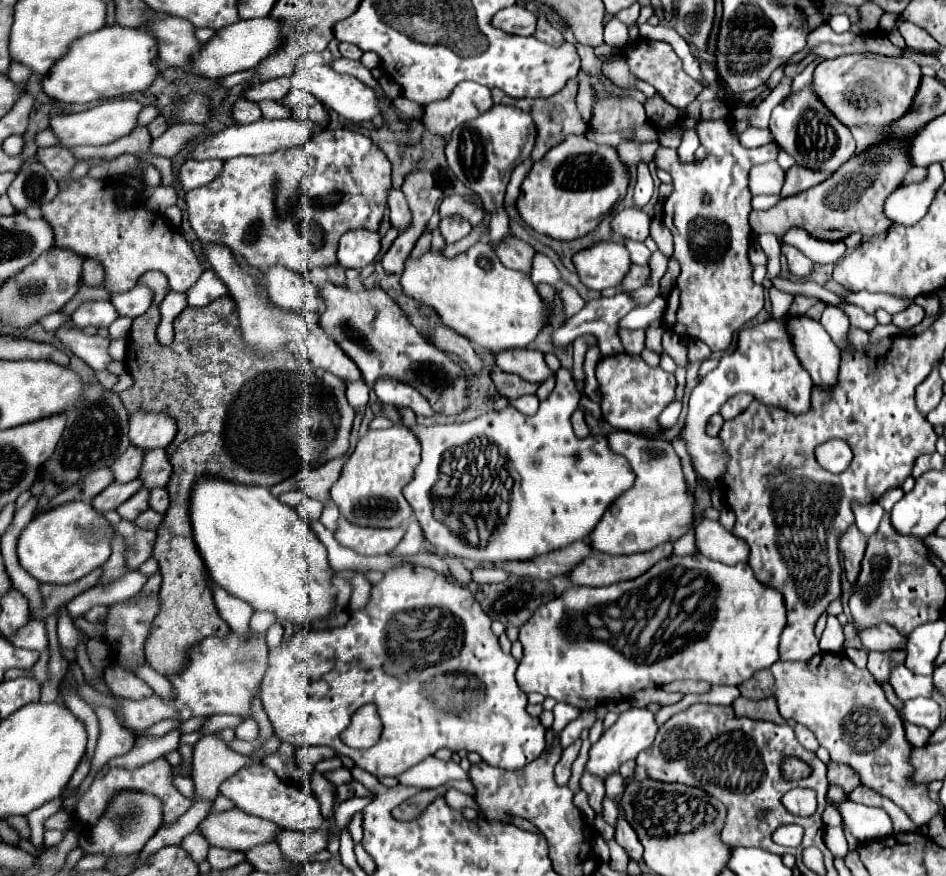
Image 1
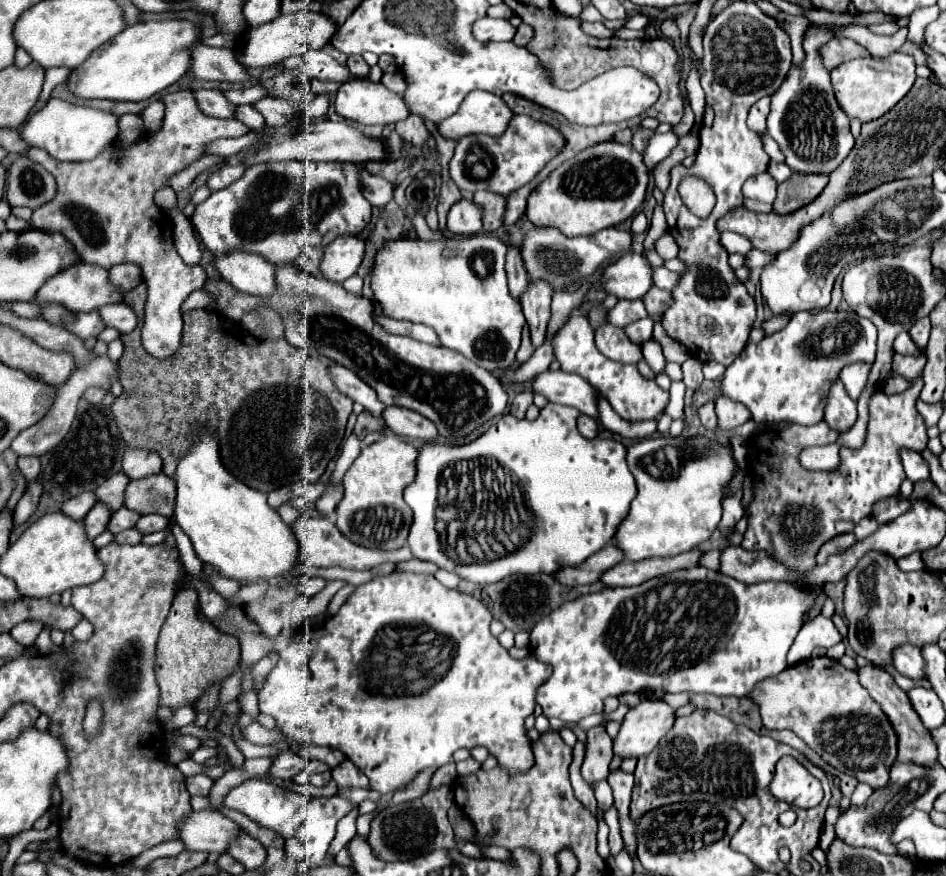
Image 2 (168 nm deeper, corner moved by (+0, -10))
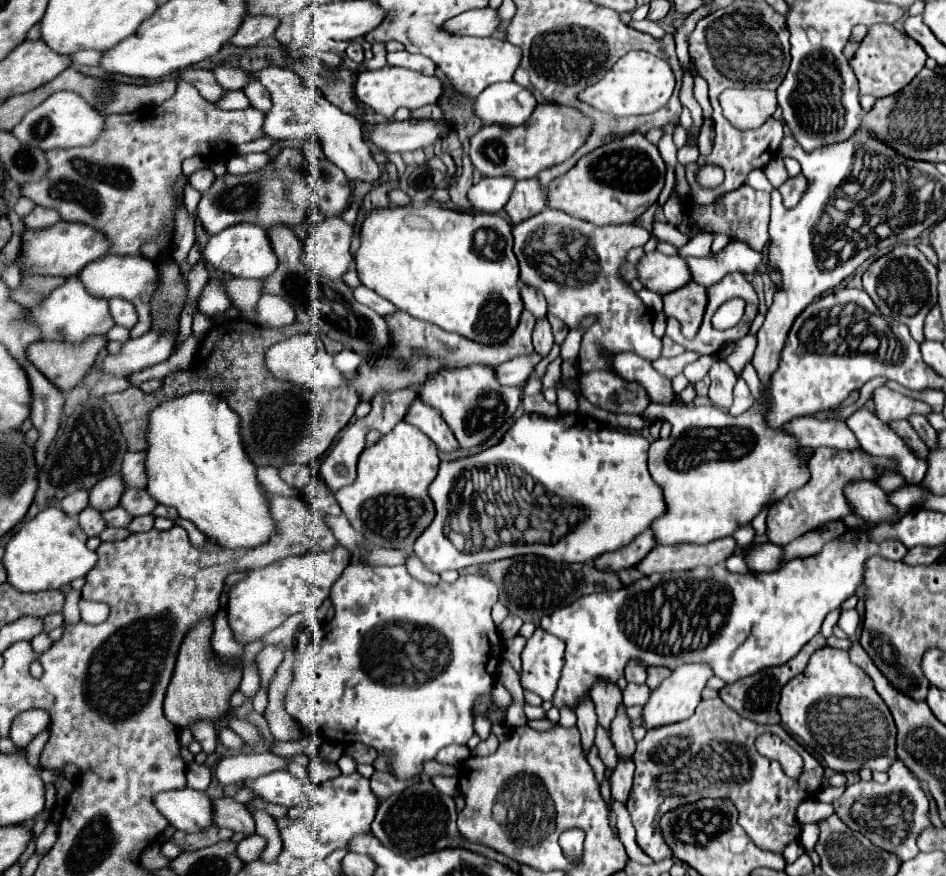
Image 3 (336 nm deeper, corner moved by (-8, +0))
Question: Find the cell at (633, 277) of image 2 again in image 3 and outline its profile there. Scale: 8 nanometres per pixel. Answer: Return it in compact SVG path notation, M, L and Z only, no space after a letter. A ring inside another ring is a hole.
M658 251L644 255L644 259L638 263L638 277L646 289L660 295L672 293L692 281L686 259L668 257Z

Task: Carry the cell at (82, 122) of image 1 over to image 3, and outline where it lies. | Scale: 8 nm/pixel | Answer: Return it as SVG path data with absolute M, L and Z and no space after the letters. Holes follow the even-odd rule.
M58 91L52 97L48 97L42 105L28 111L24 119L16 125L16 129L12 129L12 133L20 143L48 151L56 147L68 149L78 145L90 145L98 139L102 127L104 127L104 115L86 105L80 95L72 91Z

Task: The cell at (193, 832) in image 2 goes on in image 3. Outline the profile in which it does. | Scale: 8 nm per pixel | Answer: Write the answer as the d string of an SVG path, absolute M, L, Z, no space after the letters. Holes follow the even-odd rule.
M190 787L162 791L154 795L154 805L178 831L196 833L214 825L210 797L202 791Z

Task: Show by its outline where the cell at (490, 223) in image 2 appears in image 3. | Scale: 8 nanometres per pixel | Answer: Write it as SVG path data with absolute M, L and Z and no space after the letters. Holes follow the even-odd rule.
M534 177L534 179L524 179L524 181L516 183L516 187L510 195L510 201L506 203L504 209L506 209L512 225L516 225L524 219L534 217L536 213L544 211L546 207L548 207L546 193L542 191L540 181Z

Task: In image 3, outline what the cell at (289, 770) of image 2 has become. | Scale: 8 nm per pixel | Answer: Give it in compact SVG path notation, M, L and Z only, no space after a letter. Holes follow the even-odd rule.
M242 753L236 757L226 757L216 767L216 777L222 785L244 785L256 777L268 775L272 771L286 769L286 761L274 753Z

